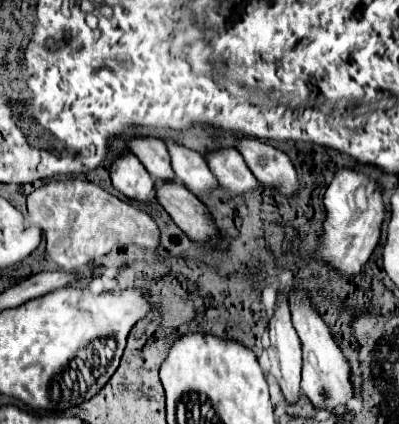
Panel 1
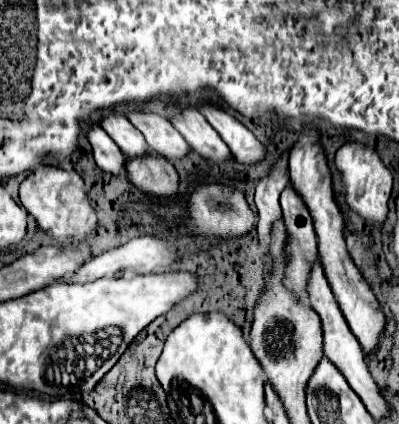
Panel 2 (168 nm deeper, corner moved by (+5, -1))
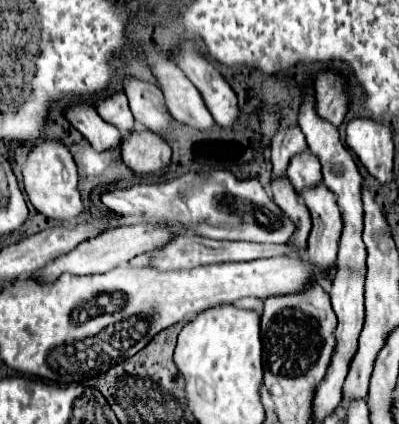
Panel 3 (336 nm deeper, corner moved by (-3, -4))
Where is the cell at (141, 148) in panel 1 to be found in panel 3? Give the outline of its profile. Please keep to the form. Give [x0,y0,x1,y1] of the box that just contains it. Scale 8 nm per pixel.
[94,91,136,137]

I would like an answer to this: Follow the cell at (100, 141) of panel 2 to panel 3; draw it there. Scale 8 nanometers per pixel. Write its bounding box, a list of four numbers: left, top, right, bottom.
[62,103,120,151]

